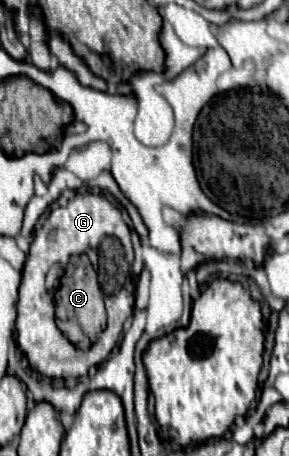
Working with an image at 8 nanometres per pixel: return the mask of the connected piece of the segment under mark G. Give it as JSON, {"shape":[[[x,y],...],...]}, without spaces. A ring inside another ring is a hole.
{"shape":[[[78,193],[74,195],[68,205],[64,207],[54,207],[48,213],[46,223],[34,233],[34,241],[26,259],[26,265],[22,269],[22,285],[20,285],[20,297],[18,297],[18,319],[16,319],[16,335],[18,335],[18,345],[26,351],[26,359],[30,363],[36,365],[36,371],[48,379],[68,379],[68,377],[82,377],[88,373],[90,365],[100,365],[102,361],[108,359],[110,351],[114,349],[114,345],[118,343],[126,321],[132,317],[134,313],[134,283],[132,283],[132,261],[134,261],[134,249],[132,249],[132,239],[130,239],[130,229],[126,225],[126,221],[122,219],[122,213],[116,205],[112,205],[104,195],[92,195],[92,193]],[[74,253],[86,253],[90,257],[90,261],[94,263],[94,269],[98,271],[100,277],[100,287],[104,291],[104,303],[106,303],[106,311],[108,311],[108,325],[102,331],[102,335],[98,335],[98,339],[88,347],[82,349],[76,343],[70,343],[70,339],[66,339],[66,335],[62,335],[62,331],[58,331],[56,327],[56,319],[54,319],[54,307],[50,303],[50,295],[46,291],[46,271],[54,265],[54,263],[66,263],[70,259],[70,255]]]}

